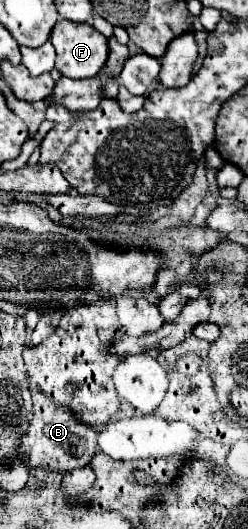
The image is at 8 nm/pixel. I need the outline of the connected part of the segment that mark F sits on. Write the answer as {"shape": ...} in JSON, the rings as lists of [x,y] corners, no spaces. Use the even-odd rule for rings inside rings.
{"shape":[[[61,21],[51,31],[51,43],[57,51],[55,67],[69,79],[89,79],[95,77],[107,61],[107,39],[87,23]]]}

